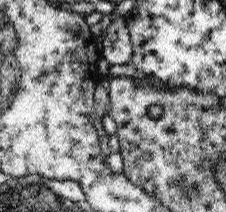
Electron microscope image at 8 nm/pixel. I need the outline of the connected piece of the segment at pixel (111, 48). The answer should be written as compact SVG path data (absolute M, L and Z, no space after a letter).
M123 17L113 20L105 31L106 36L100 44L102 57L110 65L123 65L130 62L133 46Z

